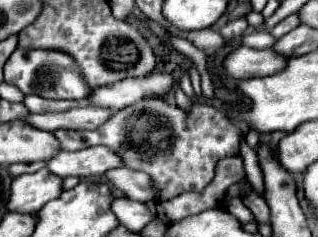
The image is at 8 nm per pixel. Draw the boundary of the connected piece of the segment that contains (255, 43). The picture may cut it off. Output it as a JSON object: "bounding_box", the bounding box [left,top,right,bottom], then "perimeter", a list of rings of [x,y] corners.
{"bounding_box":[245,32,276,49],"perimeter":[[[259,32],[249,35],[249,40],[247,40],[245,44],[255,49],[266,49],[271,48],[276,41],[269,32]]]}

